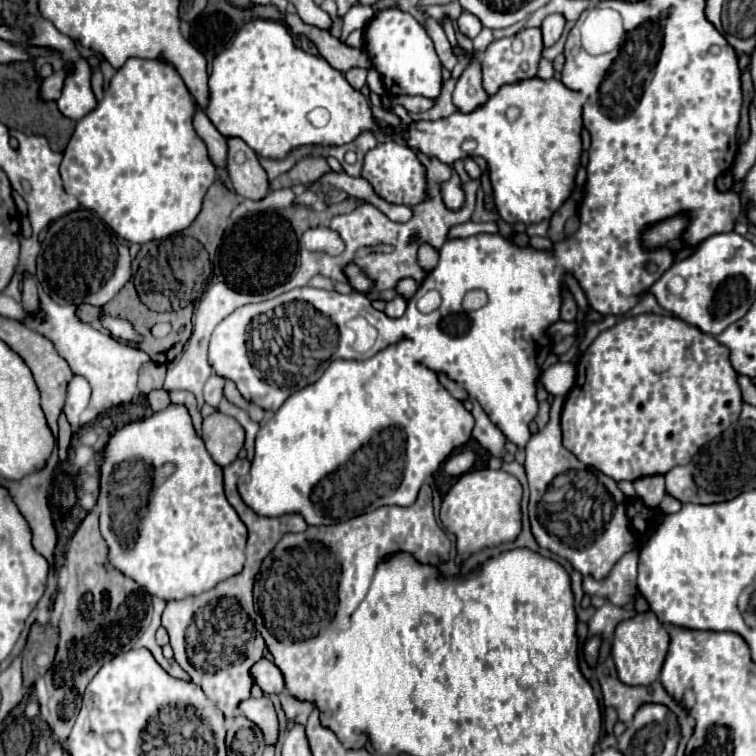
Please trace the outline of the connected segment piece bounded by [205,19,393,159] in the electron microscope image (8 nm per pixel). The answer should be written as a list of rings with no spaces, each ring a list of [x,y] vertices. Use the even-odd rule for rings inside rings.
[[[251,19],[235,35],[231,47],[213,59],[213,71],[209,75],[209,103],[205,115],[217,127],[223,137],[243,139],[259,157],[285,159],[293,149],[303,145],[347,145],[363,131],[383,131],[393,135],[393,127],[379,127],[365,95],[353,89],[341,71],[333,69],[321,55],[311,55],[293,43],[289,27],[281,21]],[[313,109],[327,109],[329,123],[325,127],[313,127],[307,115]]]

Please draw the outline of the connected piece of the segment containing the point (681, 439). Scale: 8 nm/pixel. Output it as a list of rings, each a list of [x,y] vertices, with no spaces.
[[[655,313],[625,317],[603,331],[577,361],[577,381],[561,411],[563,447],[581,463],[599,469],[615,481],[665,475],[677,465],[687,465],[707,441],[737,421],[741,405],[737,373],[731,367],[725,345],[679,317]]]

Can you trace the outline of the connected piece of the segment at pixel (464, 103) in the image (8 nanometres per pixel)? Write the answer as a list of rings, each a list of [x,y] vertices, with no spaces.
[[[471,61],[471,65],[461,73],[455,91],[453,91],[453,103],[459,111],[469,113],[471,109],[483,105],[487,101],[487,93],[481,87],[481,65],[479,61]]]

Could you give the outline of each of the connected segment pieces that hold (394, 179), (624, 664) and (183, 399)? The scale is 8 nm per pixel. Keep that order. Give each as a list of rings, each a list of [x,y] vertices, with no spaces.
[[[385,141],[385,143],[379,143],[375,149],[371,149],[365,155],[365,165],[363,165],[361,177],[365,177],[373,185],[375,193],[389,203],[415,205],[415,203],[423,201],[425,169],[419,163],[415,151],[397,141]]]
[[[645,611],[637,613],[635,617],[621,621],[615,629],[615,639],[613,639],[613,659],[617,665],[619,679],[625,685],[651,685],[659,677],[661,665],[665,661],[669,647],[669,633],[663,623],[657,621],[655,613]]]
[[[179,391],[179,393],[169,393],[169,397],[171,397],[171,403],[175,403],[175,405],[185,405],[185,407],[187,407],[187,411],[189,411],[189,415],[191,415],[191,419],[193,419],[193,429],[195,429],[197,435],[201,435],[201,415],[199,415],[199,411],[197,411],[195,397],[193,397],[191,393],[183,393],[183,391]]]

